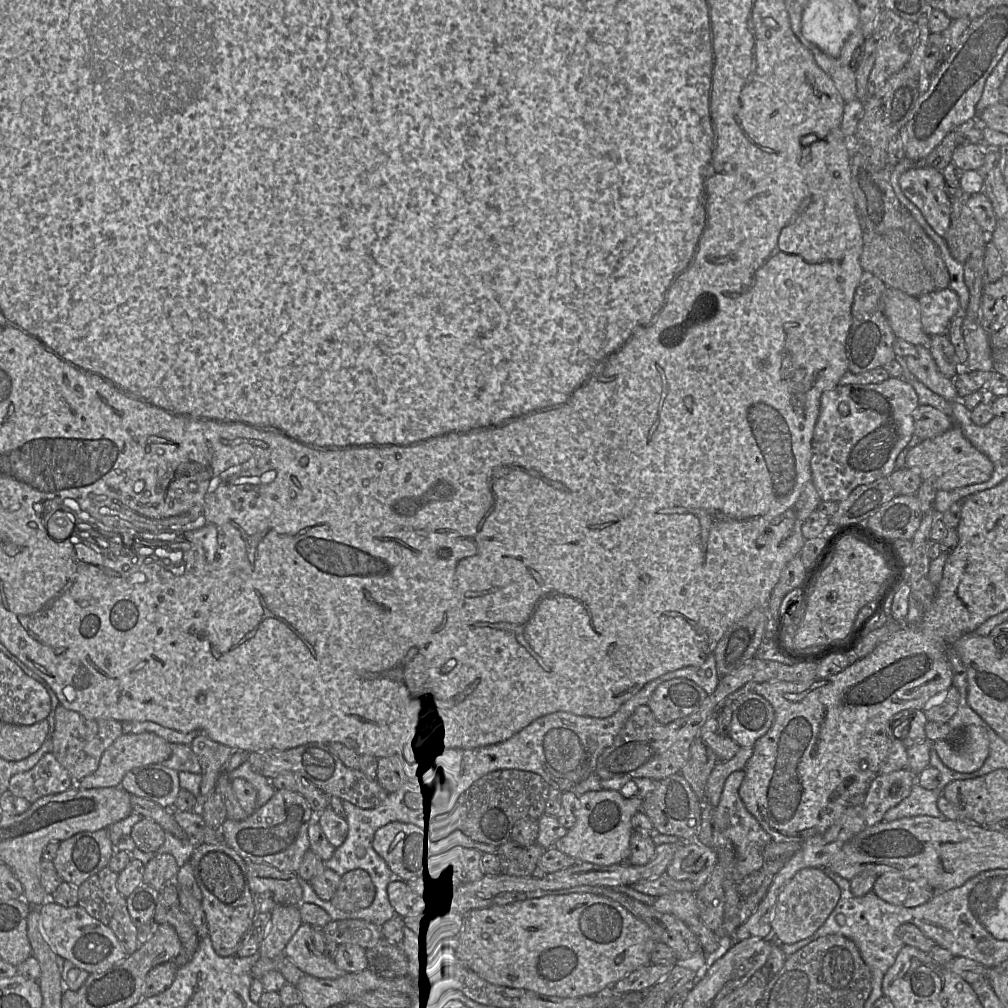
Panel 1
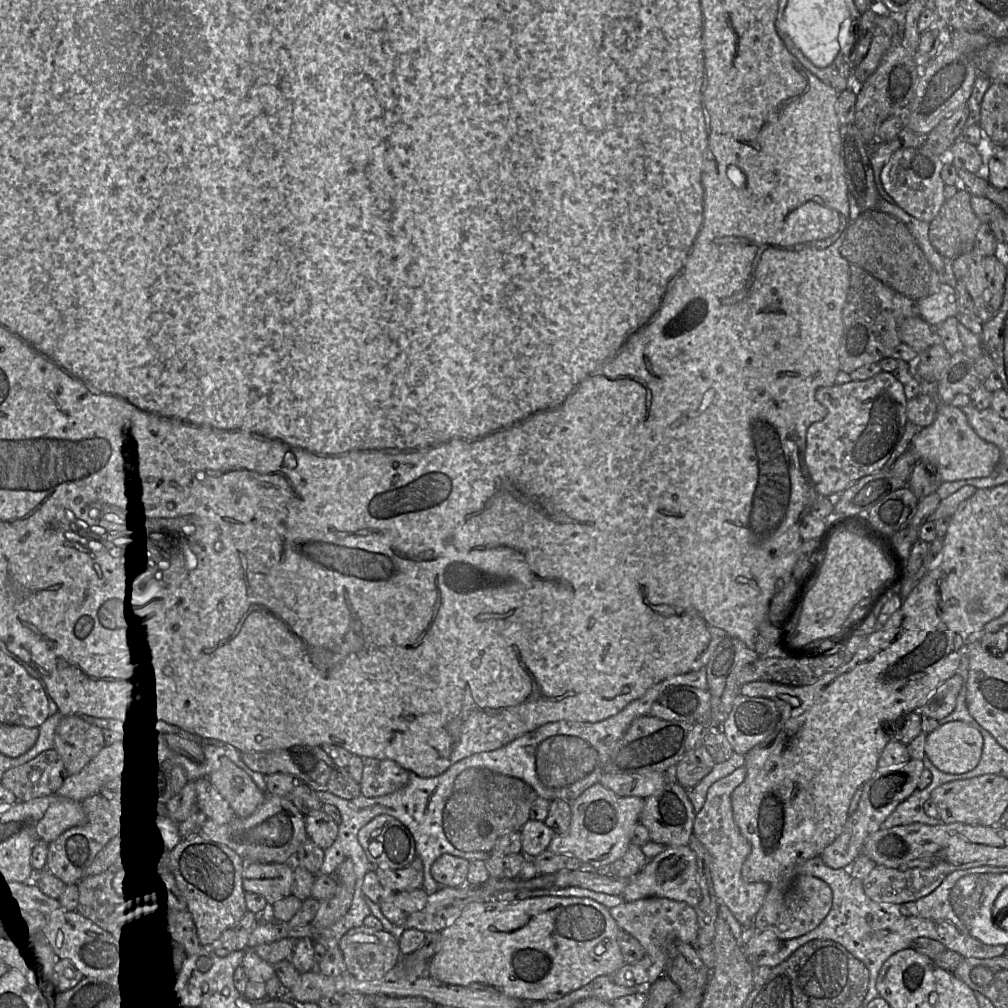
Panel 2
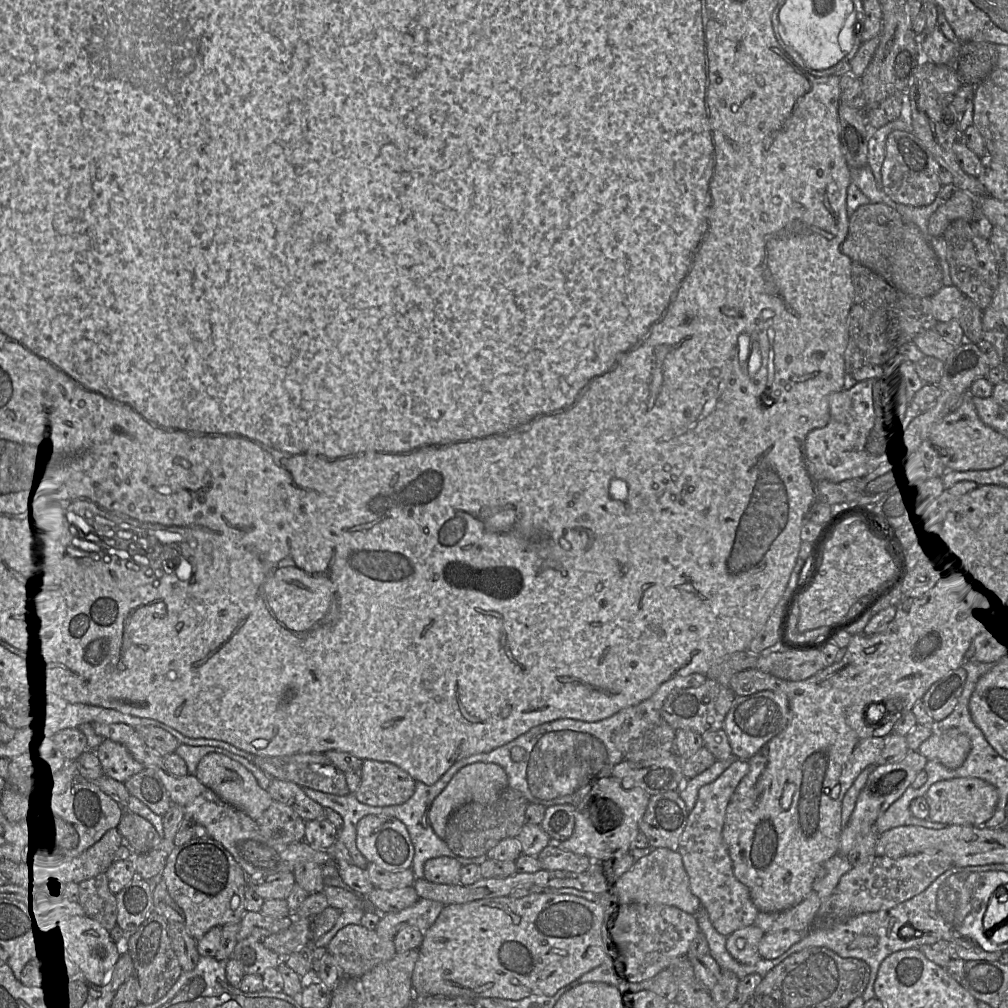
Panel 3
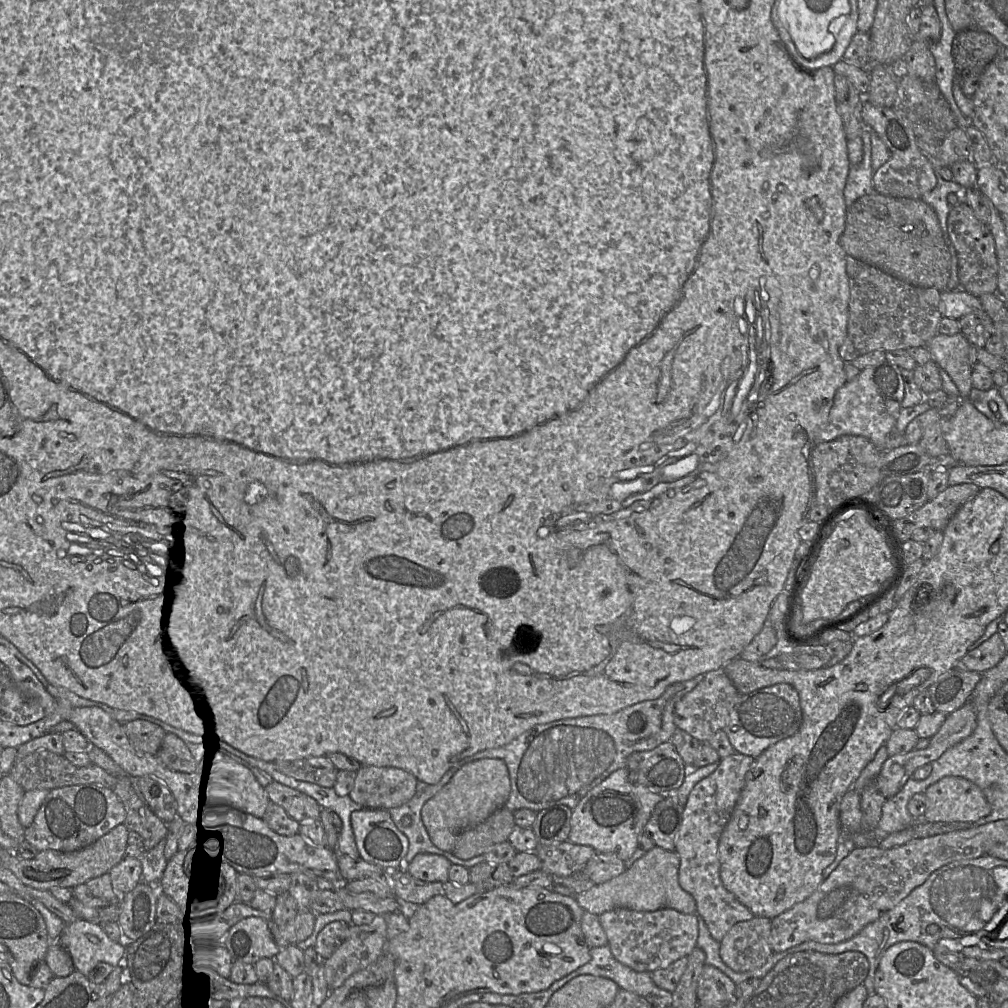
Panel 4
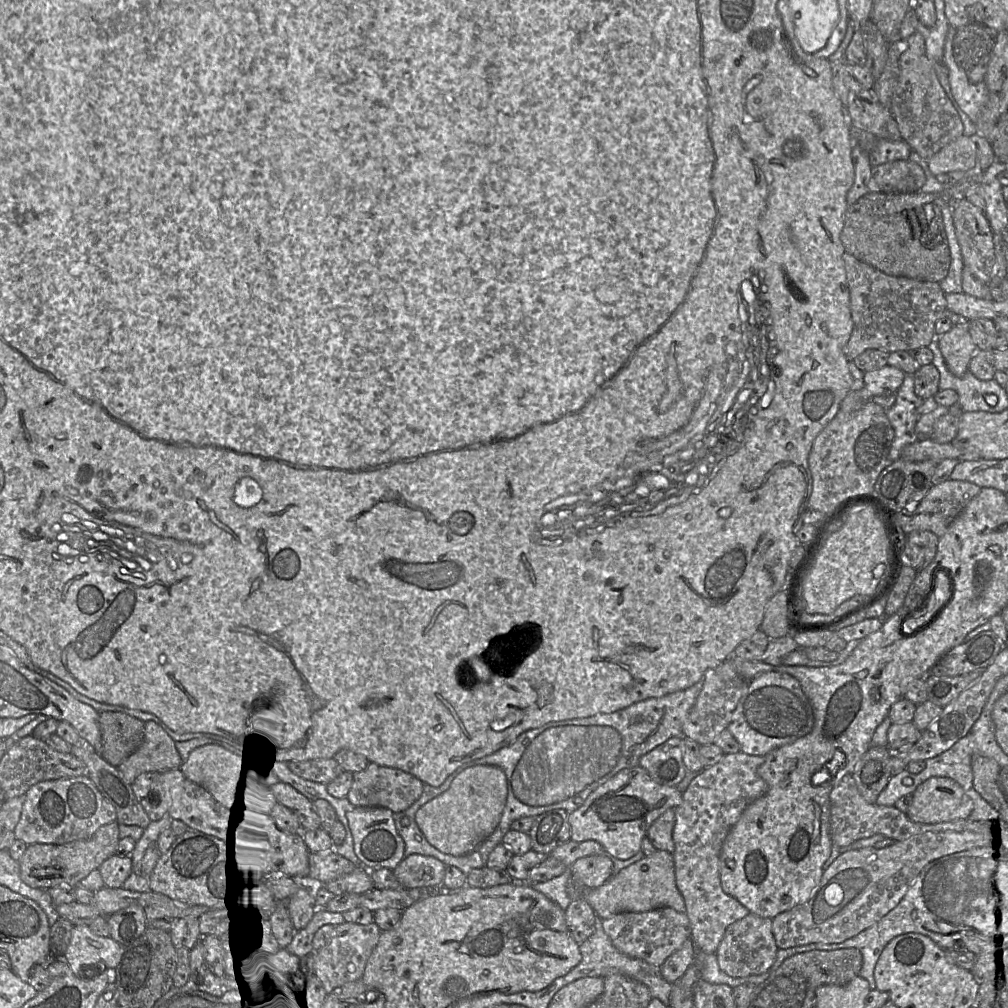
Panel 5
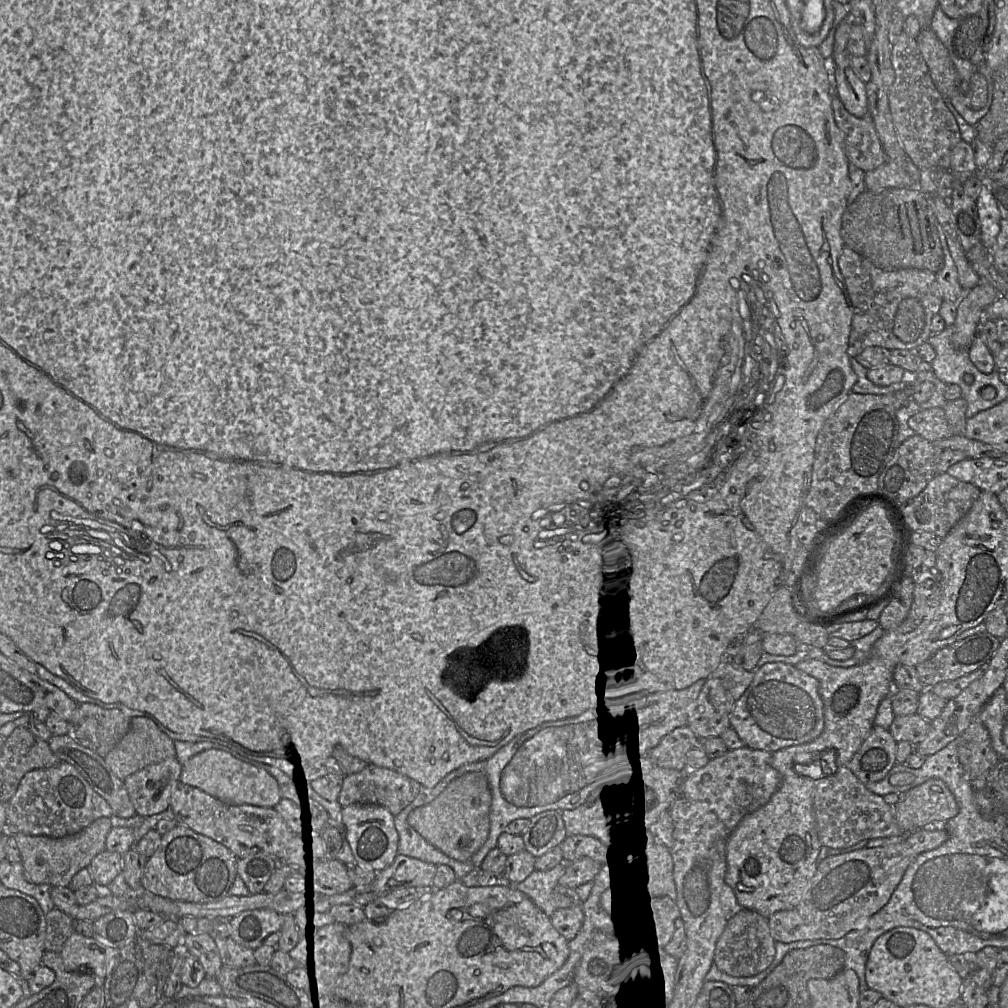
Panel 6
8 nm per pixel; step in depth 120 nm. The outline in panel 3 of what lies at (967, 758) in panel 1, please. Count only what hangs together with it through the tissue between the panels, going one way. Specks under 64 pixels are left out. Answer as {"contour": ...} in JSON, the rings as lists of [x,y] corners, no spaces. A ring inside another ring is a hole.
{"contour":[[[956,728],[934,731],[918,751],[928,761],[938,761],[947,768],[956,769],[966,761],[971,751],[971,740]]]}

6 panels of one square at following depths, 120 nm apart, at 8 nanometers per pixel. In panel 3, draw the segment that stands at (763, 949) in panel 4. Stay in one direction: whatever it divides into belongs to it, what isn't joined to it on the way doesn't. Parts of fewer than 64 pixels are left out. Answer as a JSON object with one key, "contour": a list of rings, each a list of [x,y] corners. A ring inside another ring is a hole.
{"contour":[[[754,924],[741,928],[727,937],[726,948],[737,962],[754,965],[762,959],[758,947],[764,935],[765,932]]]}

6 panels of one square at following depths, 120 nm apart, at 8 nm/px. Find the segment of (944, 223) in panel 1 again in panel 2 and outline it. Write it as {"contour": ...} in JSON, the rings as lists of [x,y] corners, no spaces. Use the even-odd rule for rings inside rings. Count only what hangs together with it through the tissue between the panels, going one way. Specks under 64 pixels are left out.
{"contour":[[[924,145],[897,150],[881,174],[882,184],[894,202],[915,218],[931,223],[946,202],[945,183],[941,172],[945,164],[944,157],[937,156]]]}

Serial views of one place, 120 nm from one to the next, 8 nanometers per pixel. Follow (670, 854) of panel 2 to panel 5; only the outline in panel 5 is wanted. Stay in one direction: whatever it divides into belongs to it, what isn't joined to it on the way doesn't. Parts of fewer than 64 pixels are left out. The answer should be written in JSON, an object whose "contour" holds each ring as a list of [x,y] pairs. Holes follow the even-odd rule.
{"contour":[[[656,850],[613,875],[598,888],[585,891],[584,898],[602,919],[610,918],[620,912],[647,912],[658,908],[670,907],[685,913],[685,901],[676,885],[675,861],[673,854]]]}

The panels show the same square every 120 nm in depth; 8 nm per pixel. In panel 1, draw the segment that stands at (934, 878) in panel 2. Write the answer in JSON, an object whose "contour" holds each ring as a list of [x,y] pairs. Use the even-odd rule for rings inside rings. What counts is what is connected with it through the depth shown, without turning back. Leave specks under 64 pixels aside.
{"contour":[[[894,872],[877,876],[873,891],[884,901],[907,908],[920,906],[935,894],[927,884],[905,879]]]}

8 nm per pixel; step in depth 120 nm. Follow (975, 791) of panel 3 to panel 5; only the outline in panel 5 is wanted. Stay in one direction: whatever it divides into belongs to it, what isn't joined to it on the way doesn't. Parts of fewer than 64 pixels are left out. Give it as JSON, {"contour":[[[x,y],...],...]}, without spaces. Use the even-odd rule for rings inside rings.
{"contour":[[[930,777],[914,791],[907,816],[915,822],[934,824],[965,820],[973,811],[974,803],[963,788],[947,777]]]}

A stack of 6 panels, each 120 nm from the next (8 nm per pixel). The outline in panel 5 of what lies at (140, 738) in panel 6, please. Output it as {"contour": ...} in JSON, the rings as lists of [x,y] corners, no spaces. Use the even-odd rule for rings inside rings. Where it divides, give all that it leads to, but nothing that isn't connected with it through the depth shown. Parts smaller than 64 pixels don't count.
{"contour":[[[146,721],[141,745],[118,766],[118,770],[132,785],[143,773],[180,769],[182,763],[175,741],[159,724]]]}

